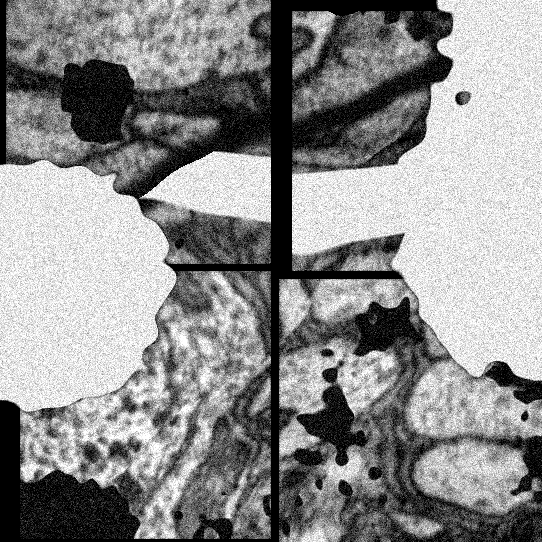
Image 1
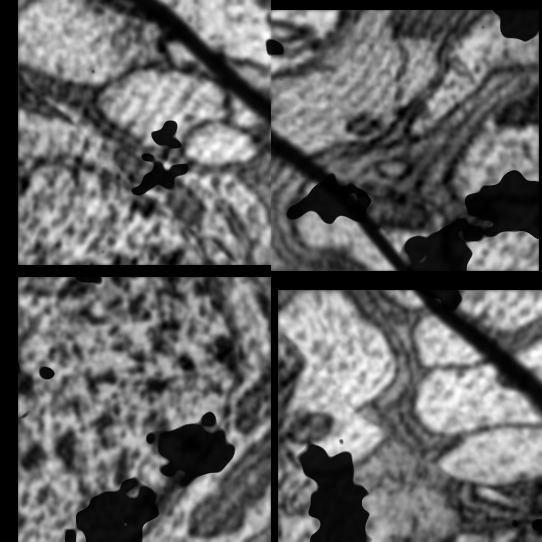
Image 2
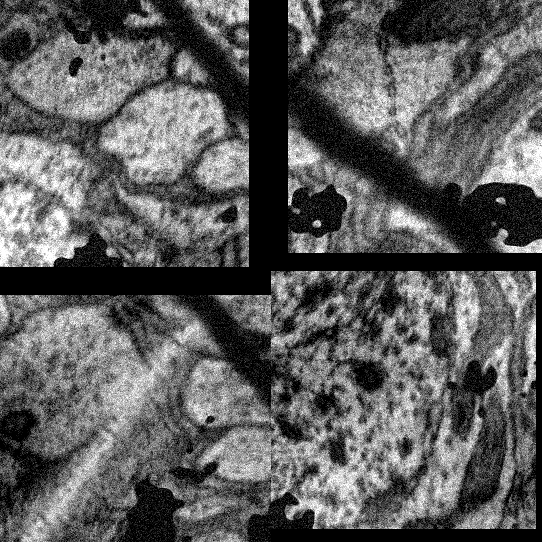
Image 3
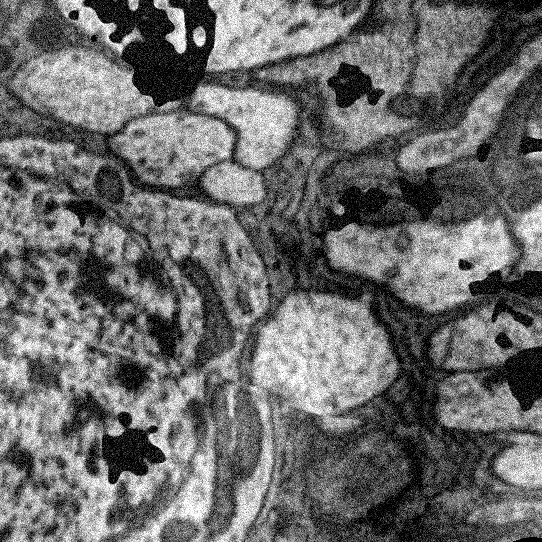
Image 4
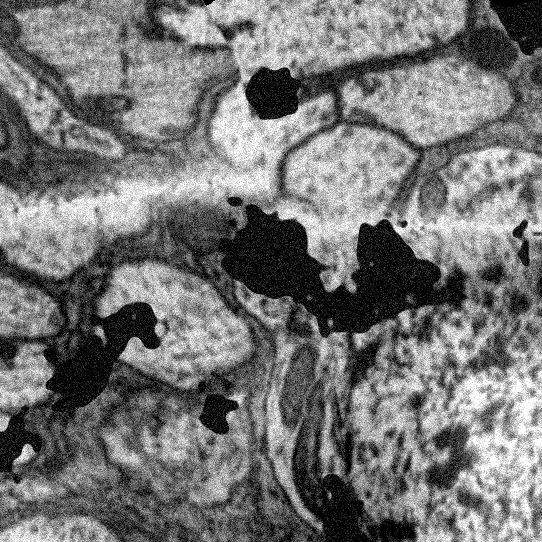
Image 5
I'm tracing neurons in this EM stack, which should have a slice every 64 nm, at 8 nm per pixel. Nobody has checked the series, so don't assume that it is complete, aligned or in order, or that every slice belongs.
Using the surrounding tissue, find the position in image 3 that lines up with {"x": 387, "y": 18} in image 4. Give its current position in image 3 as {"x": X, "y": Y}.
{"x": 351, "y": 70}

